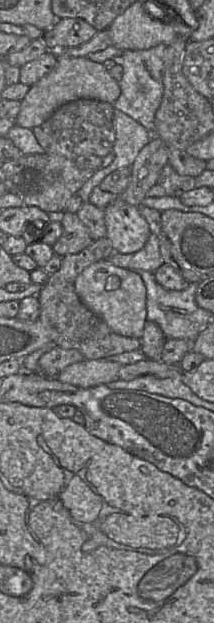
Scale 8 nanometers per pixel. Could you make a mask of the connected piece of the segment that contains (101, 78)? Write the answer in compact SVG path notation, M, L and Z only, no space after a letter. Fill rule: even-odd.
M59 55L54 69L30 86L16 118L16 124L33 129L44 123L60 106L78 99L92 99L113 104L120 96L118 81L110 75L102 63L86 57Z

